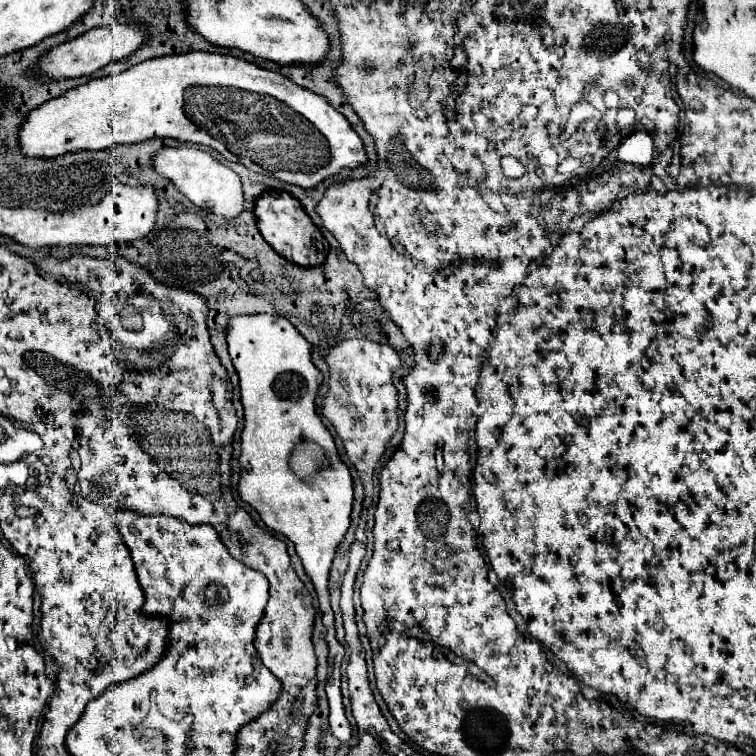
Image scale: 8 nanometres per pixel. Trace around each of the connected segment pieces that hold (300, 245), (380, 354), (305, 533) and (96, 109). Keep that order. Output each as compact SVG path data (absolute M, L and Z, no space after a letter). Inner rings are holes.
M264 191L264 195L256 199L254 215L256 215L256 223L258 223L256 227L260 229L260 235L282 257L302 267L314 267L314 265L324 263L326 253L328 253L328 241L322 237L320 229L312 223L312 219L304 213L296 197L288 195L286 191Z
M368 339L342 341L328 353L330 385L324 397L322 415L330 419L340 435L346 455L360 473L362 483L372 483L374 463L384 455L386 443L398 427L396 387L392 383L392 373L398 363L400 357L390 345Z
M238 315L228 321L226 333L228 353L240 377L240 393L244 405L244 429L240 437L240 499L254 507L266 527L286 535L302 559L308 577L318 593L322 623L326 627L326 641L330 647L330 675L326 681L330 705L330 731L340 741L350 741L352 731L344 715L340 695L340 663L344 647L334 633L334 613L330 607L328 573L336 547L350 525L350 511L354 501L354 487L348 467L338 457L332 435L324 429L316 415L316 391L322 383L322 373L312 363L312 345L298 333L298 329L278 315ZM302 441L312 441L326 451L330 467L322 467L316 475L300 479L290 469L290 455Z
M212 51L156 57L138 63L124 73L92 79L32 109L20 127L20 151L24 151L24 155L32 159L56 159L64 153L100 151L122 143L172 137L178 141L212 147L226 161L242 163L256 173L268 173L274 179L304 189L316 187L322 179L336 175L342 169L354 169L366 163L366 151L360 137L350 127L346 117L330 107L322 95L316 95L292 83L276 71L268 71L258 67L256 63Z

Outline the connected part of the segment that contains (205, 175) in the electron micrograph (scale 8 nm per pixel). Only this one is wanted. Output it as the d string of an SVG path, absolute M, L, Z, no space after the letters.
M162 147L162 151L156 151L152 157L152 167L158 175L168 179L184 197L188 197L194 205L208 209L216 215L222 215L226 219L232 219L240 215L244 209L244 195L240 177L222 165L220 161L212 159L208 151L196 149L196 147Z

